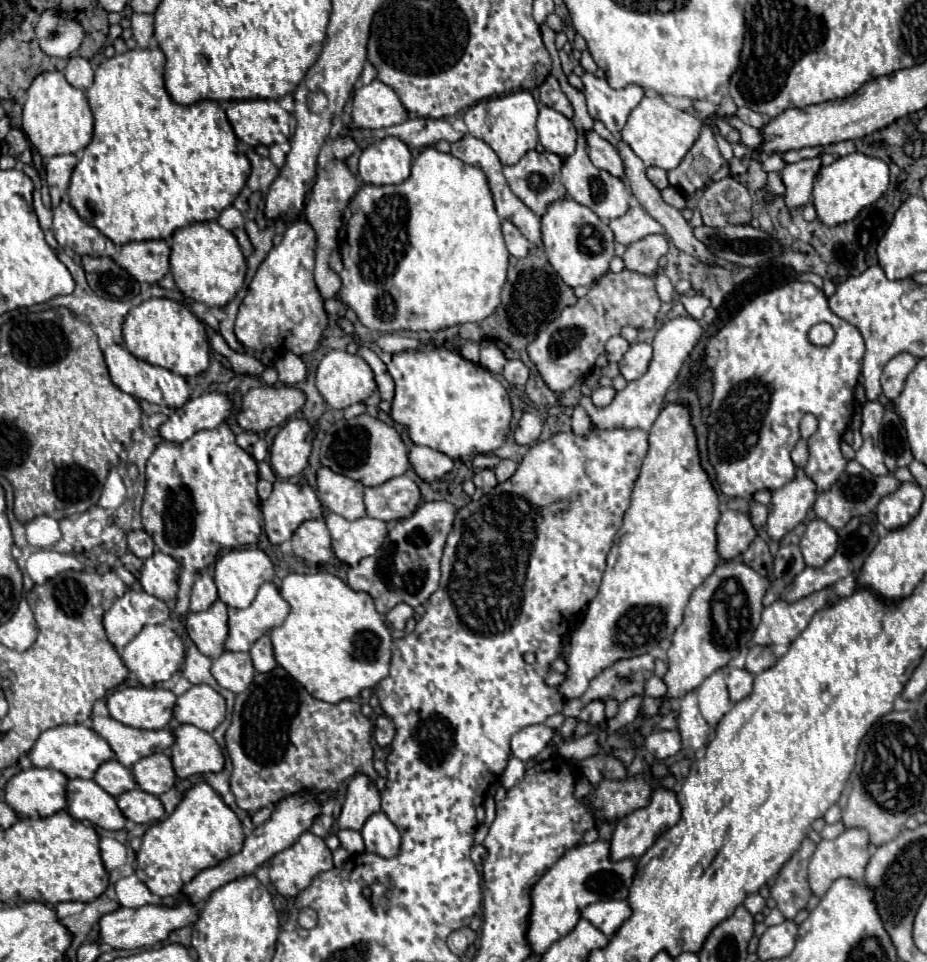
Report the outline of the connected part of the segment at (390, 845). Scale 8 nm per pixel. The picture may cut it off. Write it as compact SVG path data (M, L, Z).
M375 812L369 816L361 828L361 836L365 840L365 848L373 854L391 858L399 852L401 836L385 812Z

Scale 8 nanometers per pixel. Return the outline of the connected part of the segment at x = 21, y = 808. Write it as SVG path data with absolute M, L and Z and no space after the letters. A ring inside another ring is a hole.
M27 768L13 776L5 786L5 802L17 816L45 818L67 806L67 778L49 768Z

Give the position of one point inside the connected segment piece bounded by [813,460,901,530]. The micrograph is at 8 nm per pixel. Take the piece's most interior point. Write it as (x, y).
(857, 492)

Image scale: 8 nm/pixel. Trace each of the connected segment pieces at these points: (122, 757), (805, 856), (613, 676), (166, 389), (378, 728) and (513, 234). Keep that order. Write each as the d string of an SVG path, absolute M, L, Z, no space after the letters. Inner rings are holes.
M93 716L91 728L103 740L107 740L111 750L115 752L117 762L127 768L155 752L167 752L169 746L173 744L171 730L135 730L119 724L109 716L107 718Z
M805 838L801 848L785 862L779 870L775 884L771 886L771 896L777 902L777 908L783 912L785 918L793 920L799 910L807 906L811 898L811 888L807 882L807 864L815 850L815 842Z
M651 654L633 656L629 660L617 660L617 664L605 668L601 676L595 676L591 680L589 688L581 698L567 700L563 714L577 718L581 708L591 700L615 698L621 702L629 696L643 694L645 680L653 676L653 664L655 664L655 658Z
M111 344L103 350L103 356L105 356L105 362L107 362L107 368L109 368L109 374L111 374L111 380L117 388L121 388L123 392L131 394L133 398L139 398L139 400L147 400L147 402L153 402L153 404L163 404L163 406L171 406L171 408L181 408L189 396L191 396L191 388L187 384L185 378L181 378L179 374L173 374L173 372L167 372L159 366L153 366L149 362L143 362L139 358L135 358L125 346L121 344Z
M381 714L381 716L375 718L373 736L375 736L375 740L377 740L379 746L389 746L391 744L391 740L395 736L395 726L393 726L393 722L385 714Z
M502 220L502 233L509 254L515 258L525 258L529 250L529 240L519 232L519 228L515 228L509 220Z

